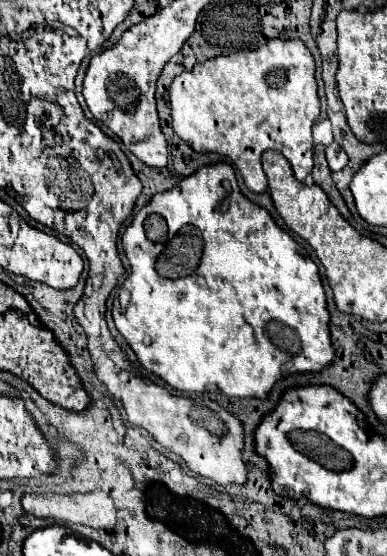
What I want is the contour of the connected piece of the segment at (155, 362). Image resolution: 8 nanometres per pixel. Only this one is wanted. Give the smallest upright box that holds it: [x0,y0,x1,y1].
[115,162,335,400]

